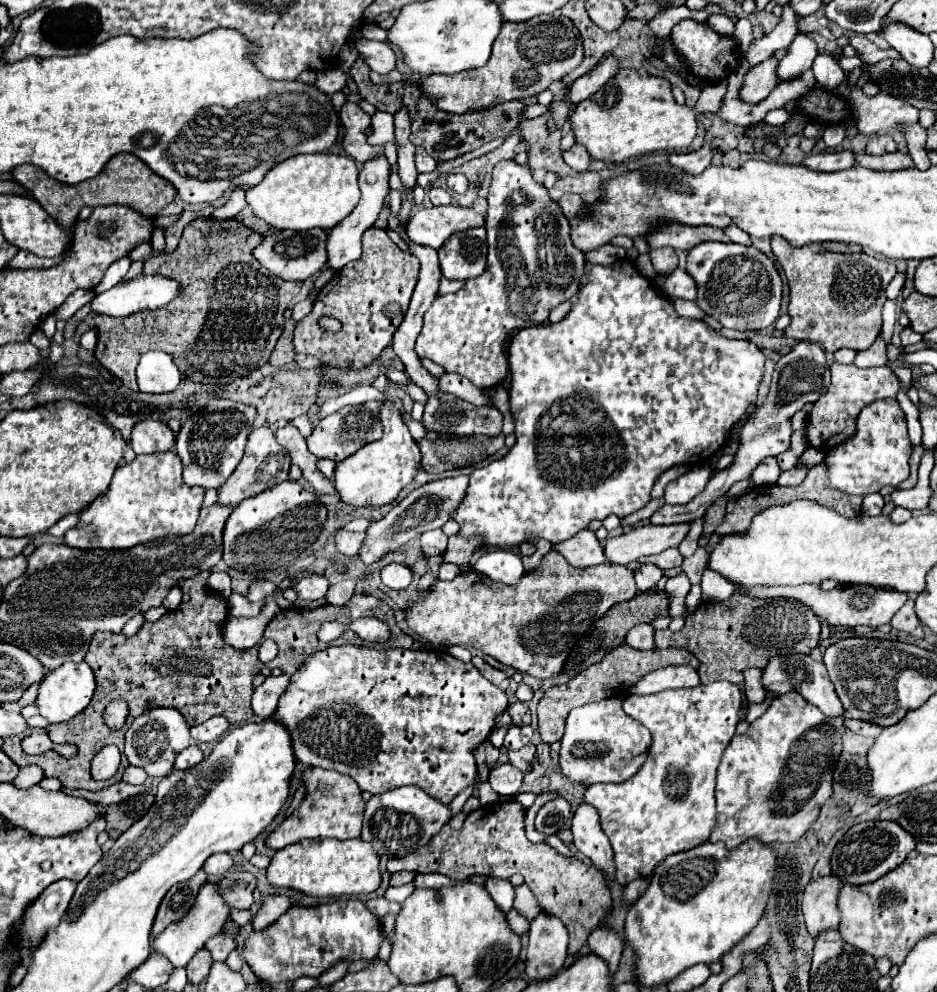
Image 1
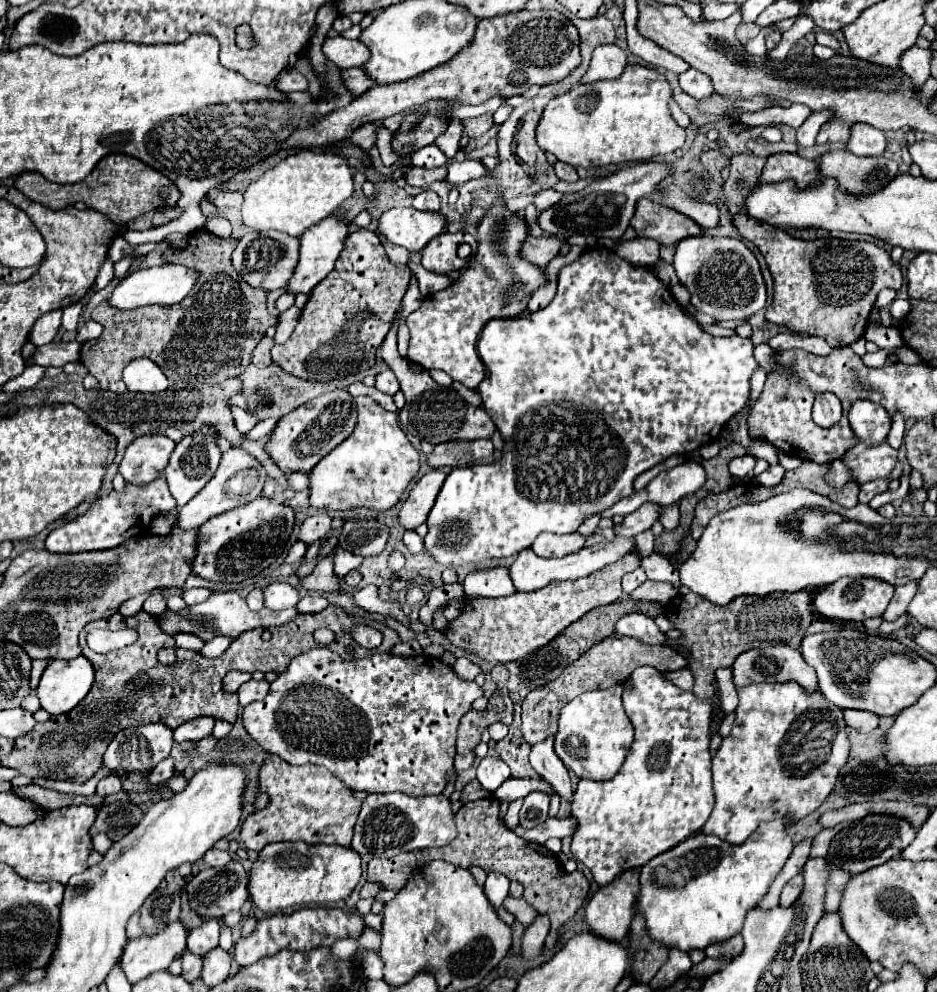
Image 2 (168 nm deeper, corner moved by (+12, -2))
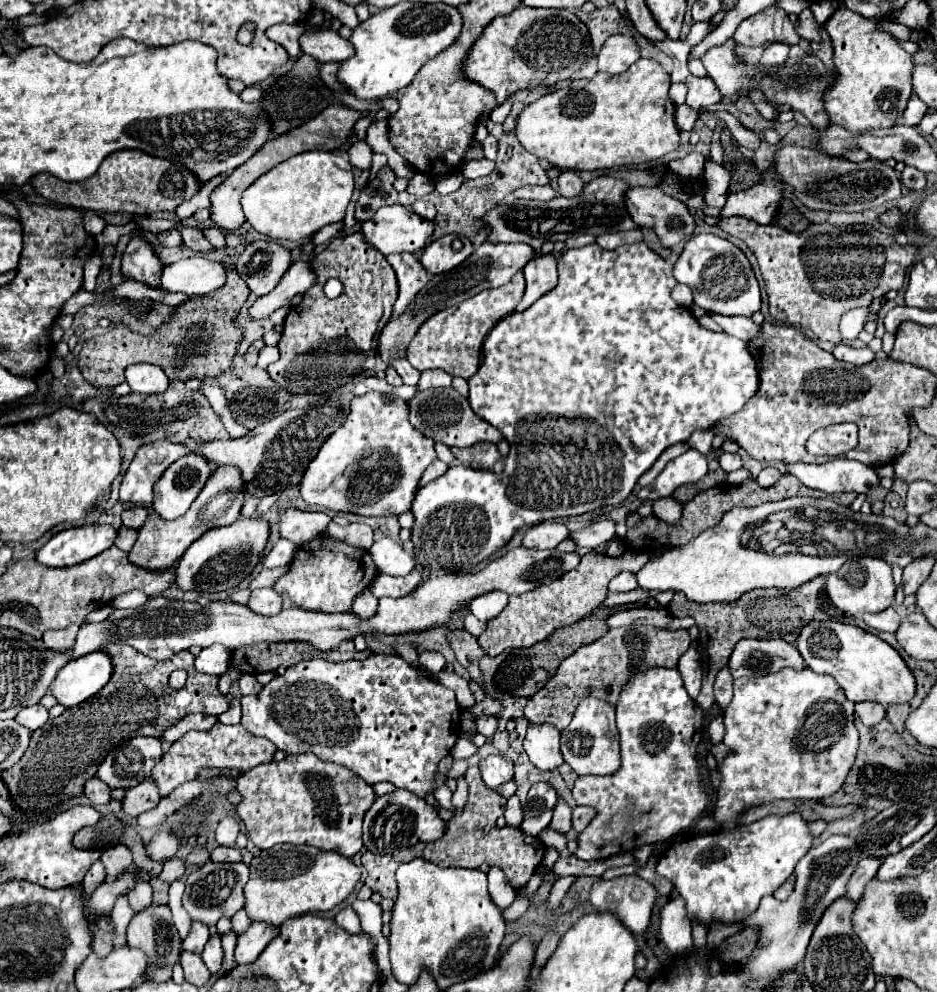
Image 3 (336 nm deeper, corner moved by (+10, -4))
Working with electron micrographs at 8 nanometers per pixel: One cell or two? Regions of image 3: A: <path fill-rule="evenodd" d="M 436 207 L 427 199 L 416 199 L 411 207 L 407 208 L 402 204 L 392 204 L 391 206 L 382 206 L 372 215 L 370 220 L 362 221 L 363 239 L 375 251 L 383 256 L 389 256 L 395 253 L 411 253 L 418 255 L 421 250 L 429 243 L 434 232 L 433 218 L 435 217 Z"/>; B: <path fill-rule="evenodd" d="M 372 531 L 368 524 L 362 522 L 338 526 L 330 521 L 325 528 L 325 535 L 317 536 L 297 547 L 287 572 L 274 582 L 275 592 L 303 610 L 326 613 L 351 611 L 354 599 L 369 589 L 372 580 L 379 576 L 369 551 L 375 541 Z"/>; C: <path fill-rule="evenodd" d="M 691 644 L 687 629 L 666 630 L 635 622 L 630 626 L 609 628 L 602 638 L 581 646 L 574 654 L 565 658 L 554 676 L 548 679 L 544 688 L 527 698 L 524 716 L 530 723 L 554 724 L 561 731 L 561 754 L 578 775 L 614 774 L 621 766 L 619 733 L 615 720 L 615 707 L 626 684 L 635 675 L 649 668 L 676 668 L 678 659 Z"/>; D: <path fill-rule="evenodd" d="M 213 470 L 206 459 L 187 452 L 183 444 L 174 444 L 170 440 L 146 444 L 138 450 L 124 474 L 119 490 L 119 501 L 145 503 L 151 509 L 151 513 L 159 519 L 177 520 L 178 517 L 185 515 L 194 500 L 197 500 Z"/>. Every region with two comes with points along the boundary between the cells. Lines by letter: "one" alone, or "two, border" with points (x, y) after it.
A: two, border (411, 206), (420, 216), (432, 221)
B: two, border (326, 534), (328, 533), (337, 539), (345, 540), (356, 547), (368, 549)
C: two, border (614, 707), (601, 699), (589, 697), (574, 710), (569, 723), (560, 730)
D: two, border (186, 451), (153, 484), (150, 507)

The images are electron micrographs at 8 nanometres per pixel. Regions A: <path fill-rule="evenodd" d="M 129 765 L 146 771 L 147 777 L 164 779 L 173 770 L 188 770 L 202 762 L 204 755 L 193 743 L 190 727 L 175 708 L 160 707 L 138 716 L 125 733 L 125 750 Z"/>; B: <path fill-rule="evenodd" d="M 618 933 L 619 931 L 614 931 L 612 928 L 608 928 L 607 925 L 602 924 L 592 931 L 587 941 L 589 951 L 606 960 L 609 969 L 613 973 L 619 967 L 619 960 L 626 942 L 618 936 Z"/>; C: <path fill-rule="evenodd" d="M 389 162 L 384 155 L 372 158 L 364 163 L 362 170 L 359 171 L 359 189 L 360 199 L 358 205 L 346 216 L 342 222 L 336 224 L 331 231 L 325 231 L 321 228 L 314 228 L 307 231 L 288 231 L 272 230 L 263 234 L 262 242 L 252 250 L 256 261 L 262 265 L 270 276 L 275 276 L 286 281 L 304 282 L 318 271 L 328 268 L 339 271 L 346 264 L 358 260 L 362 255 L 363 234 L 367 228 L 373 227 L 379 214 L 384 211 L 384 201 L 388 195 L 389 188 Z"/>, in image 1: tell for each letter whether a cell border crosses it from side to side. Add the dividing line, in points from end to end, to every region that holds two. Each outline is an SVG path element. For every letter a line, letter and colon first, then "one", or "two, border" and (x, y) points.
A: two, border (192, 742), (174, 759), (173, 769)
B: one
C: two, border (327, 231), (325, 244), (326, 262)

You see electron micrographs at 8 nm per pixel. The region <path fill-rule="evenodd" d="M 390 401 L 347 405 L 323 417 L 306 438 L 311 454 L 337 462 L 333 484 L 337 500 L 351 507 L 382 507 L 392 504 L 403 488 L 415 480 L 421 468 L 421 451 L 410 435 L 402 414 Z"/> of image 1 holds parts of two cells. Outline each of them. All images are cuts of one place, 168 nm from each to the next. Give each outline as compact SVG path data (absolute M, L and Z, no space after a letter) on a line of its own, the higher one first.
M369 401L360 405L347 405L336 412L323 417L318 426L312 429L312 434L306 438L307 447L311 454L318 459L329 459L340 462L352 456L360 448L379 440L382 436L382 424L380 420L381 401Z
M390 401L383 402L379 412L382 424L379 440L365 444L352 456L336 464L333 484L337 500L358 509L382 507L395 502L403 488L415 480L421 468L421 451L398 410Z

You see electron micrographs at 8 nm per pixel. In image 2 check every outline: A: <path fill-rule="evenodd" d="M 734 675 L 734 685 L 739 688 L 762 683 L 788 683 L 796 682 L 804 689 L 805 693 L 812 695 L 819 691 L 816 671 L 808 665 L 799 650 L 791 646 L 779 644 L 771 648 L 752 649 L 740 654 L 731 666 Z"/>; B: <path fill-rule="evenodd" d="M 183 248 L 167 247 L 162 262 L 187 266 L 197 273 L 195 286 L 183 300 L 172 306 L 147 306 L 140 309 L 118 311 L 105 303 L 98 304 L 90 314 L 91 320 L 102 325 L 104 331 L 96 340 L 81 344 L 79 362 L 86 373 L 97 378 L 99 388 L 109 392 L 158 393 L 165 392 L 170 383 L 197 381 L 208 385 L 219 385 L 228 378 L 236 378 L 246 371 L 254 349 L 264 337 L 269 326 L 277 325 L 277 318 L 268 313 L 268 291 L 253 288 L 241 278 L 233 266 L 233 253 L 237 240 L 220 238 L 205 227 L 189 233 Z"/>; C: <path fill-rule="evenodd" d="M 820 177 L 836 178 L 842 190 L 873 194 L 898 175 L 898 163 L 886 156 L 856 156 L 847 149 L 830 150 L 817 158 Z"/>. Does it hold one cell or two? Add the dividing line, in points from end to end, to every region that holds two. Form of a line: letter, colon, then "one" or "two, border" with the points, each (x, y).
A: one
B: two, border (170, 382), (148, 357), (138, 356), (134, 357), (122, 371), (122, 379), (129, 390)
C: one

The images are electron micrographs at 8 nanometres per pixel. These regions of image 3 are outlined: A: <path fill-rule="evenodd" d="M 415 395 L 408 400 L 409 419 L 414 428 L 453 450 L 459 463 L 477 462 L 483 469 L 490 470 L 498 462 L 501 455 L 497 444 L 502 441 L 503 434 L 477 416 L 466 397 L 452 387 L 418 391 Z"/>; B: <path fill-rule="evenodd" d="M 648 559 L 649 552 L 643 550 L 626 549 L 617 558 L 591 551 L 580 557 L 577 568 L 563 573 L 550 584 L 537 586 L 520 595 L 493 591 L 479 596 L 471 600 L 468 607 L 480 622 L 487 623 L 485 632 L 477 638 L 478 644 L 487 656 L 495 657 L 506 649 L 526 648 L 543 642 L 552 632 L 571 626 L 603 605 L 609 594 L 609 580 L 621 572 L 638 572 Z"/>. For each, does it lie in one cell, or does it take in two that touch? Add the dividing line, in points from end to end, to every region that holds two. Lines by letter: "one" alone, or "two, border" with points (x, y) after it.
A: two, border (496, 445), (490, 441), (480, 441), (453, 450)
B: two, border (509, 595), (504, 609), (487, 623)

